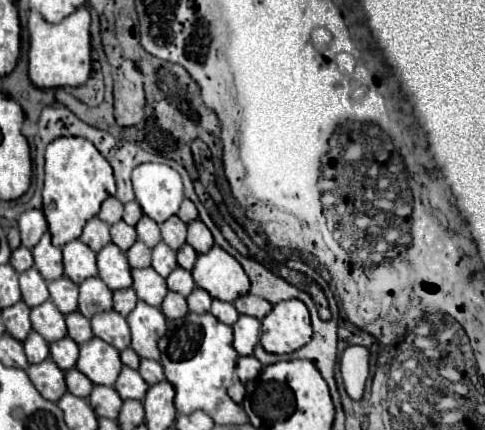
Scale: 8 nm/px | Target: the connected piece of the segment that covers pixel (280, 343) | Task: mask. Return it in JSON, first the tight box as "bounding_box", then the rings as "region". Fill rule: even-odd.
{"bounding_box":[261,299,313,353],"region":[[[289,299],[273,305],[271,313],[261,321],[261,345],[269,353],[293,353],[311,339],[311,333],[313,329],[309,321],[309,311],[299,299]]]}

